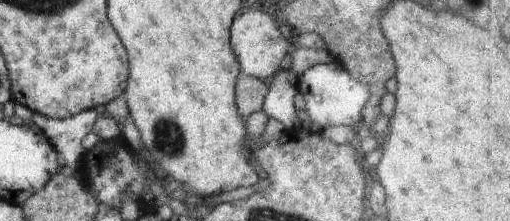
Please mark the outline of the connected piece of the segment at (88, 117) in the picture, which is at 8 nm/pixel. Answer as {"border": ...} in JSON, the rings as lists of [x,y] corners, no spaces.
{"border":[[[85,110],[65,119],[53,119],[39,113],[33,113],[31,119],[35,126],[49,139],[59,155],[63,155],[67,167],[73,169],[74,177],[84,185],[82,159],[87,153],[81,145],[83,138],[93,131],[97,112]]]}

